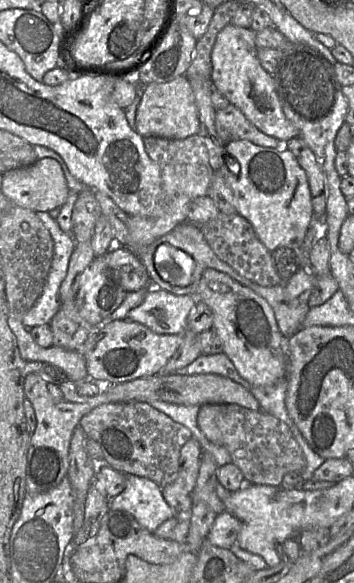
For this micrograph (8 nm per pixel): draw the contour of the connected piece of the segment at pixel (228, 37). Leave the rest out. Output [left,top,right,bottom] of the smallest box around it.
[211,24,299,142]

